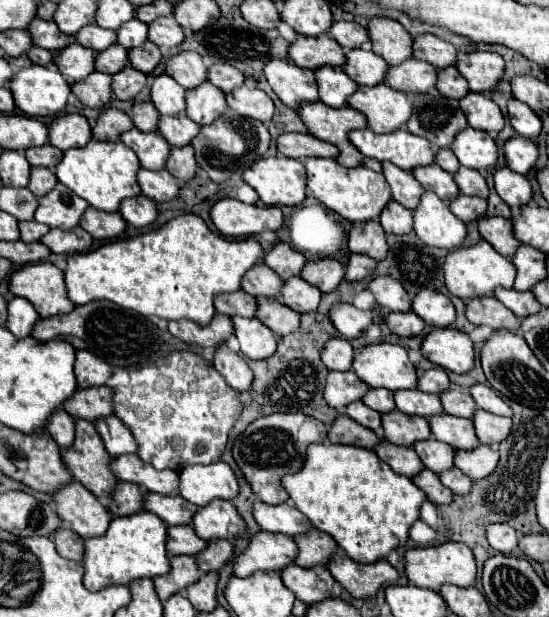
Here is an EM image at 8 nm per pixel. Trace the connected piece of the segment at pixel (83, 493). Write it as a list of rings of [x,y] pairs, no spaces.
[[[72,481],[54,493],[56,513],[82,539],[102,537],[112,521],[112,513],[80,481]]]

